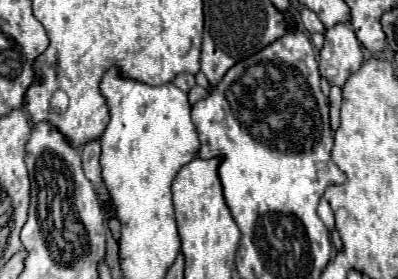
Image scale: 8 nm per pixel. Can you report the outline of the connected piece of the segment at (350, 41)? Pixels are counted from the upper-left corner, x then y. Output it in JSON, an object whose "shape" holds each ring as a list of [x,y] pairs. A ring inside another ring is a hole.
{"shape":[[[336,24],[326,30],[326,42],[320,50],[320,74],[330,82],[344,86],[350,74],[358,72],[364,54],[350,24]]]}

